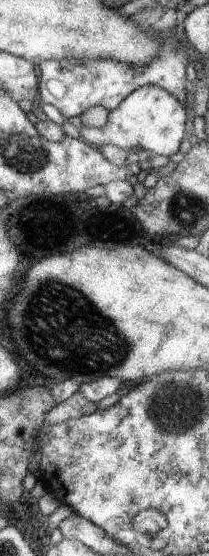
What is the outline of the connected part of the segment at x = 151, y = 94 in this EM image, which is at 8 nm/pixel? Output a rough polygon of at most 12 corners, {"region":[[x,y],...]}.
{"region":[[163,88],[136,89],[104,126],[83,125],[93,147],[170,157],[188,117]]}

